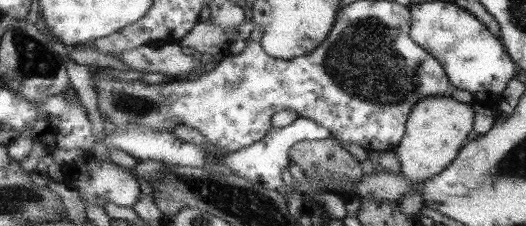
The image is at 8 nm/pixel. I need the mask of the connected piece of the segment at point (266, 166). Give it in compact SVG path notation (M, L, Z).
M298 116L291 125L282 128L272 128L261 141L248 146L246 149L231 152L219 158L221 165L227 165L231 174L239 175L253 183L262 184L267 190L279 190L283 185L281 170L289 168L290 148L301 141L318 141L331 137L331 131L319 126L314 120Z

